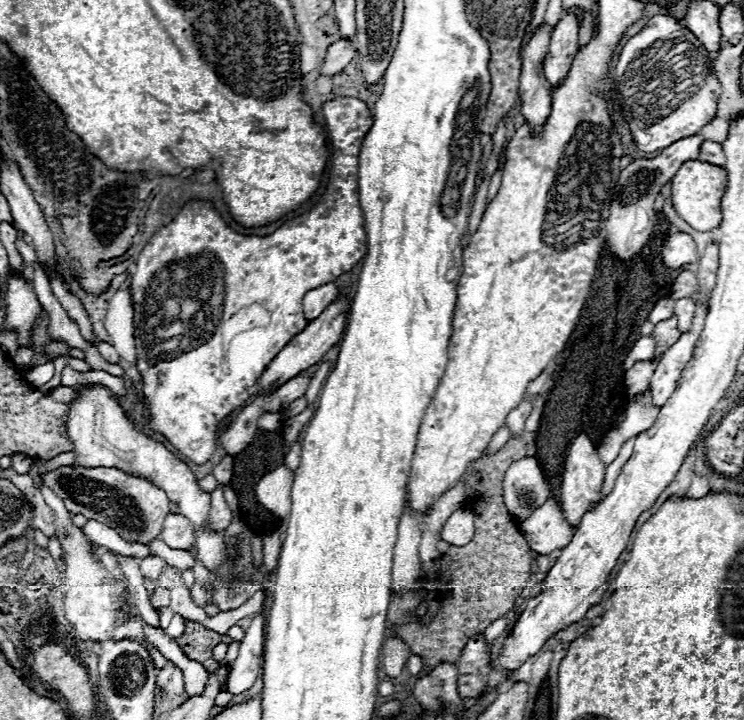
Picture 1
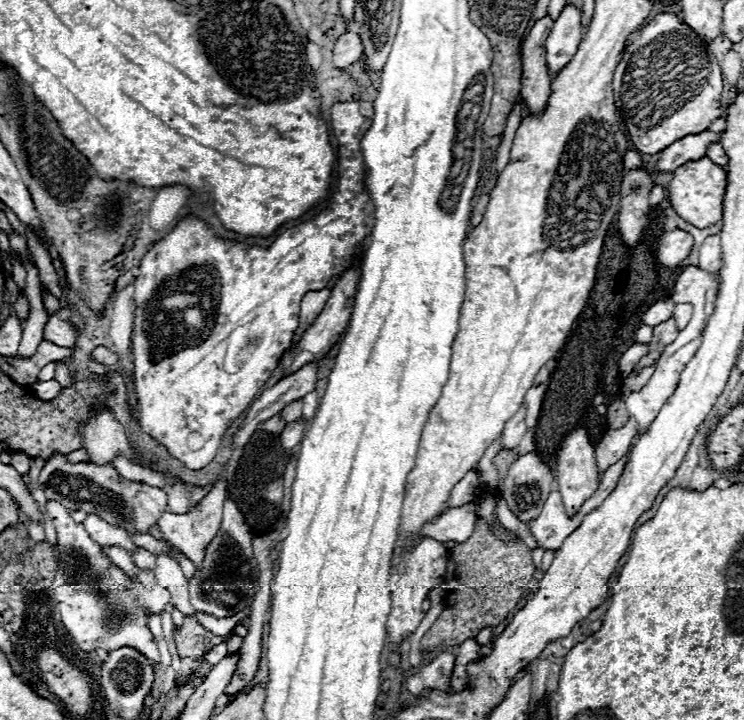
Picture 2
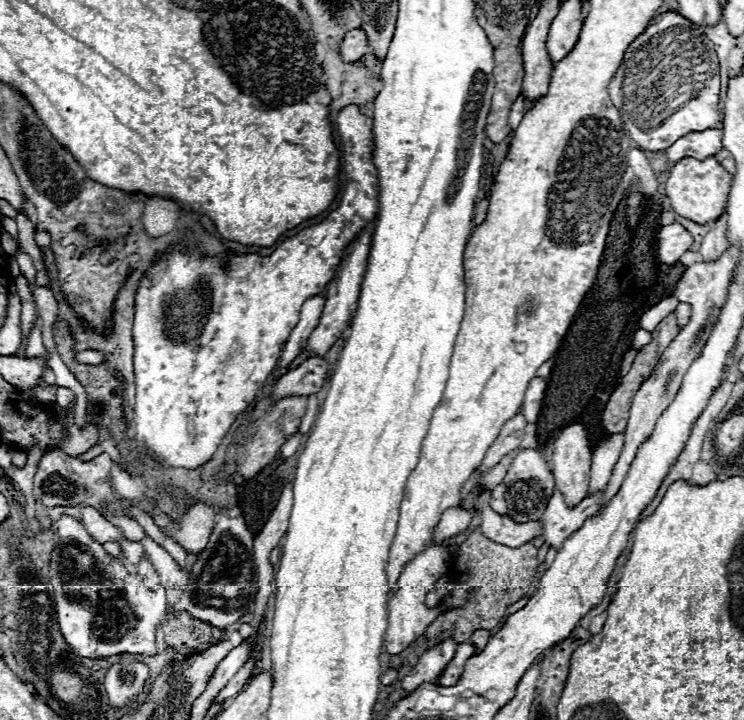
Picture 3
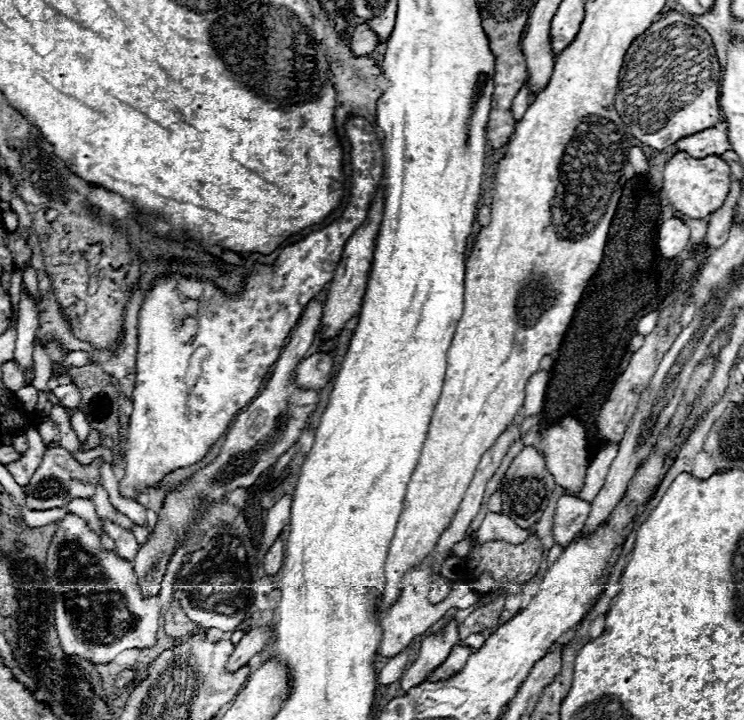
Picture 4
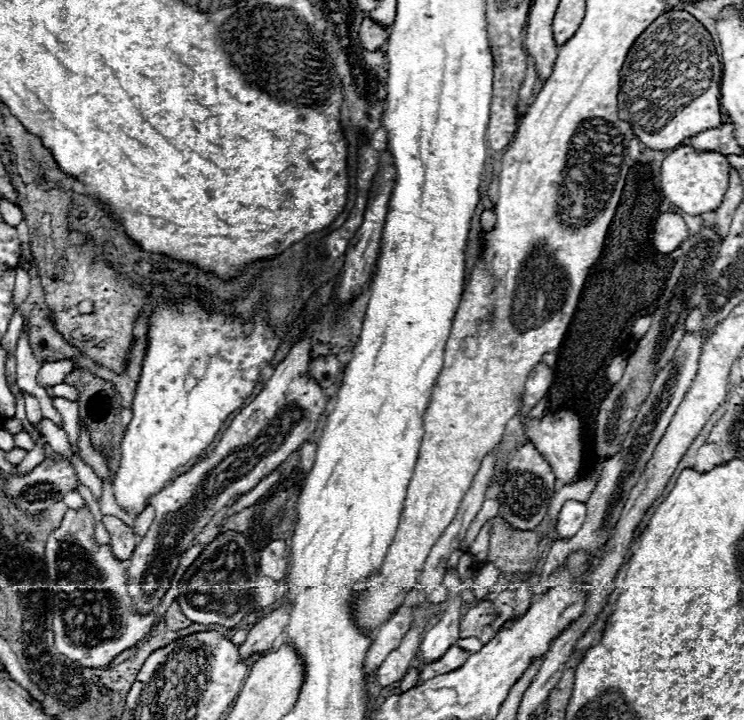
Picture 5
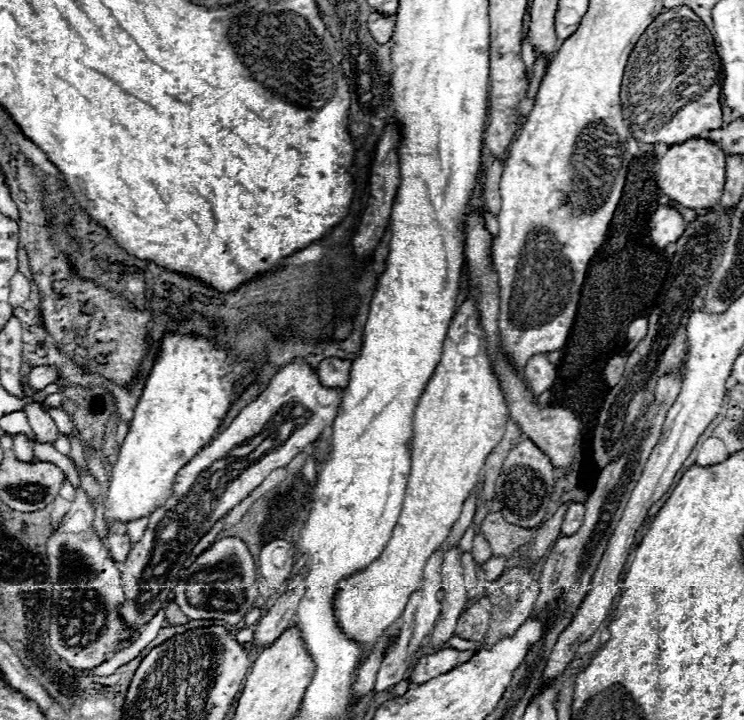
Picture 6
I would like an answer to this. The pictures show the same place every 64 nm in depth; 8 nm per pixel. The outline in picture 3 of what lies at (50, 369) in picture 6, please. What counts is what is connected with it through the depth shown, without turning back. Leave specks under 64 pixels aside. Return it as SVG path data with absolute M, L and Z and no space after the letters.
M98 350L78 352L78 354L76 354L76 358L78 358L80 362L84 362L84 364L94 364L94 366L98 366L98 364L104 364L104 362L106 362L106 354L104 354L104 352L98 352Z

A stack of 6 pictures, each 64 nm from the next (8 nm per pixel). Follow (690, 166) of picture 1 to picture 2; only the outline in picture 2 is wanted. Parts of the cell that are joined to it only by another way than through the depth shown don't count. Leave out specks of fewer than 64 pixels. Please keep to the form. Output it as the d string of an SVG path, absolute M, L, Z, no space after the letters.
M708 158L690 160L682 164L674 174L668 188L668 198L672 208L680 218L694 224L696 228L708 228L712 224L718 224L722 220L722 200L726 192L726 170L718 164L714 164Z

